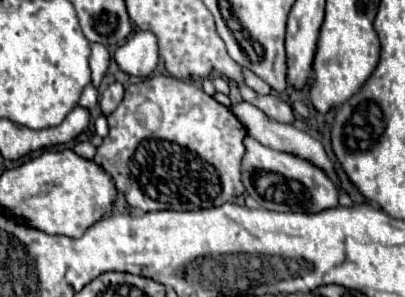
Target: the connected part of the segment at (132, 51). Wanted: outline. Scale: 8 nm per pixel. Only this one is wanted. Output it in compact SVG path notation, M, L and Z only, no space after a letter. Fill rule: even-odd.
M139 31L131 35L125 45L115 51L115 61L119 67L135 77L149 77L159 63L157 39L149 31Z

